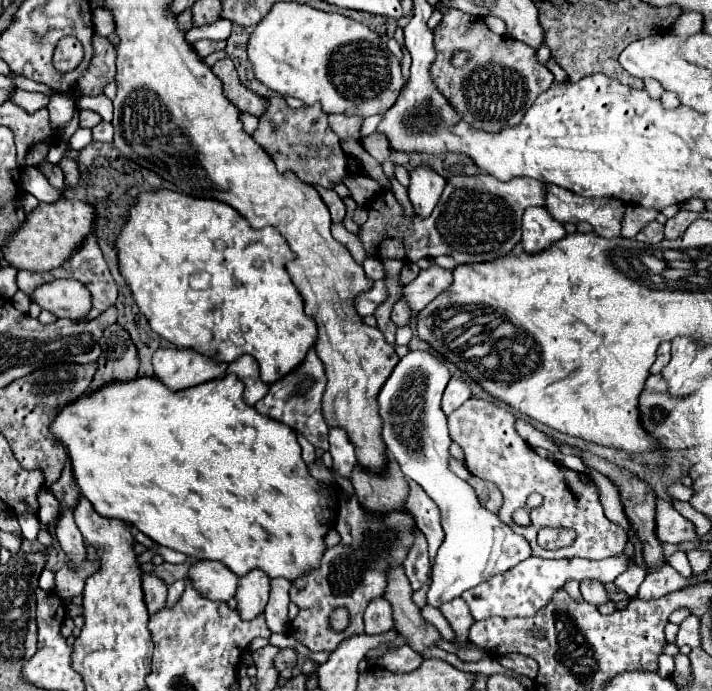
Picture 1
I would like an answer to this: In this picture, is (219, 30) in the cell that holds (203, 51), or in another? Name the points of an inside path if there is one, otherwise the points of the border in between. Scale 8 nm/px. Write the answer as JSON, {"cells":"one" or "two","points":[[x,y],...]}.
{"cells":"two","points":[[193,46],[199,40],[202,39],[209,39],[212,41],[227,40]]}

